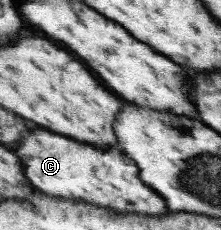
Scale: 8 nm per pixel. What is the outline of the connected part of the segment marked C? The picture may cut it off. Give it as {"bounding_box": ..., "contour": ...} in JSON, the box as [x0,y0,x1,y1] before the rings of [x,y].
{"bounding_box":[17,128,165,214],"contour":[[[35,128],[25,134],[17,154],[21,154],[21,162],[25,162],[29,180],[47,194],[83,200],[117,212],[163,214],[165,210],[165,202],[137,178],[137,166],[133,166],[133,162],[129,162],[129,158],[125,158],[125,154],[117,148],[101,152],[99,148],[79,144],[43,128]]]}

